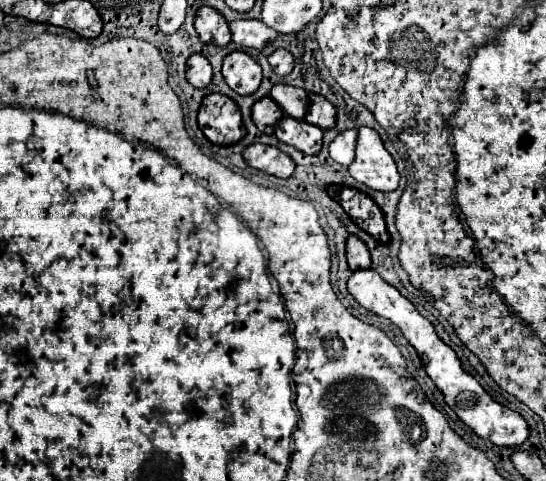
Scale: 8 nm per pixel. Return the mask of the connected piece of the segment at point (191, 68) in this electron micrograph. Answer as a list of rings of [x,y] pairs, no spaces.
[[[192,54],[186,62],[186,80],[194,88],[206,88],[212,80],[212,66],[202,54]]]

